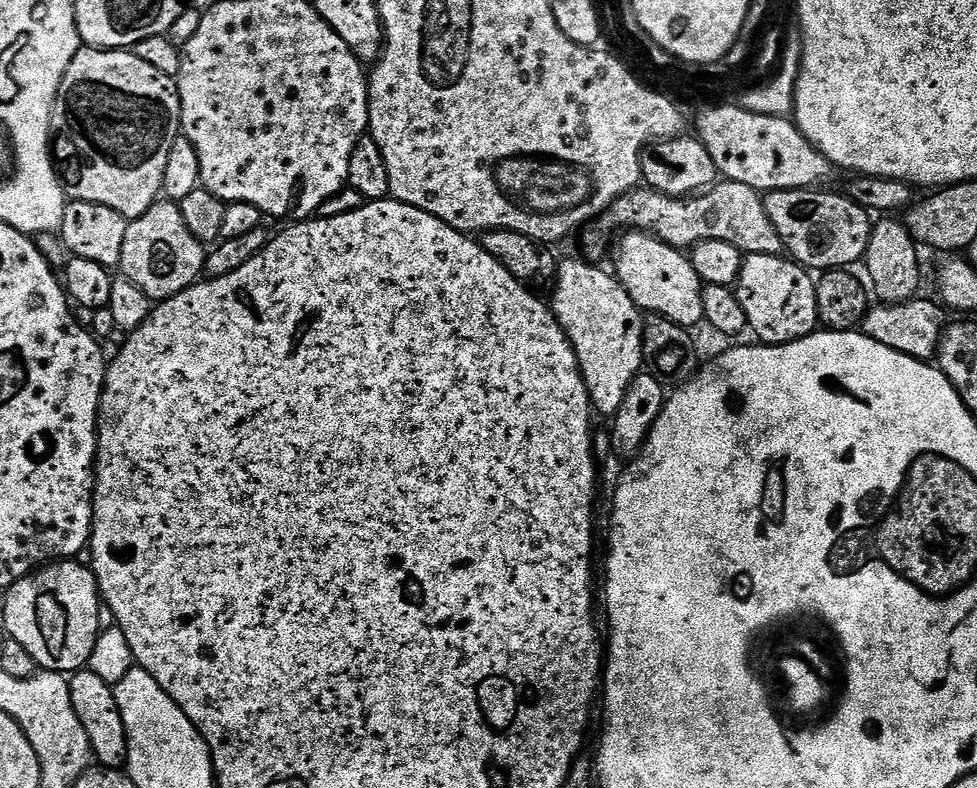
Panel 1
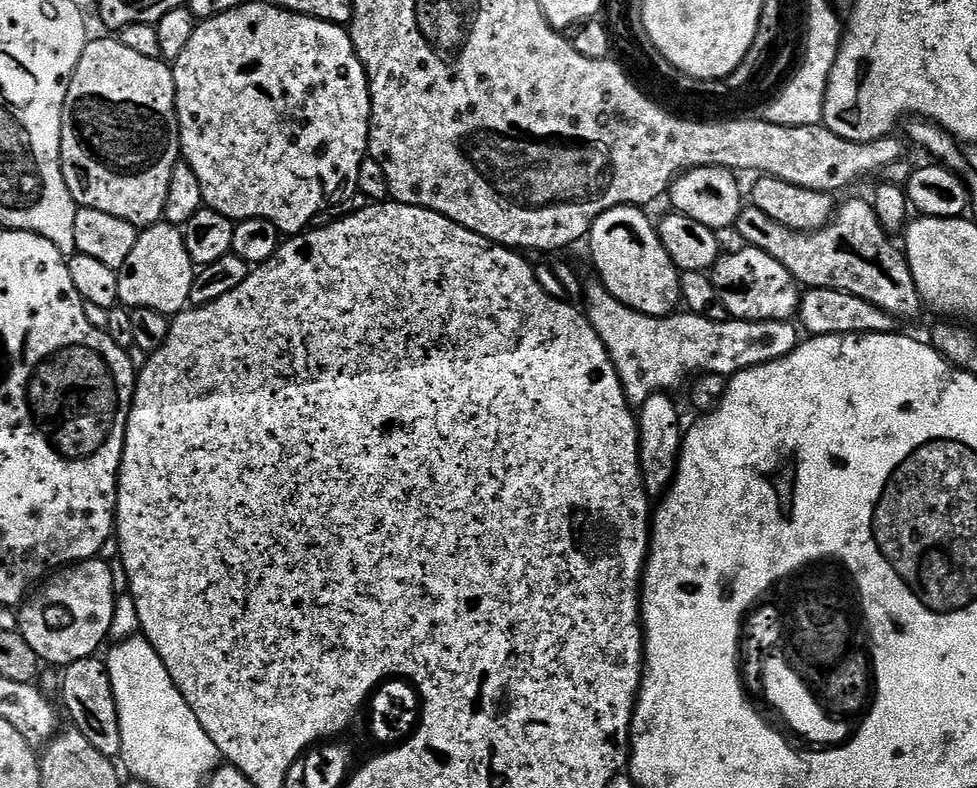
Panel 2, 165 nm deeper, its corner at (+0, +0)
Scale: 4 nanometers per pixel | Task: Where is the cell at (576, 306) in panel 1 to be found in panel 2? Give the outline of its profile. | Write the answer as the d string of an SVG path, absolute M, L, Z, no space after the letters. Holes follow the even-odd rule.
M593 282L589 288L587 285L586 296L587 292L588 308L586 307L586 315L588 321L594 326L598 338L602 338L602 342L614 362L626 398L629 404L633 406L641 406L651 395L656 395L659 392L671 393L672 388L678 387L684 379L687 381L697 374L713 372L719 376L731 378L736 372L766 362L774 362L778 358L793 352L798 343L797 325L787 320L738 320L729 318L722 322L710 322L710 318L694 316L687 310L670 316L647 316L611 296L604 289L604 285L599 282Z

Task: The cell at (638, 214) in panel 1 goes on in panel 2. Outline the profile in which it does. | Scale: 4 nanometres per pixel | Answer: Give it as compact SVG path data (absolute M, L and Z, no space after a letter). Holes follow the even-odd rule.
M867 199L841 203L831 222L817 232L795 232L751 206L741 207L734 228L740 231L747 247L770 254L774 262L782 262L797 284L805 289L842 290L858 298L866 298L866 302L897 318L916 316L922 309L908 258L878 222Z

